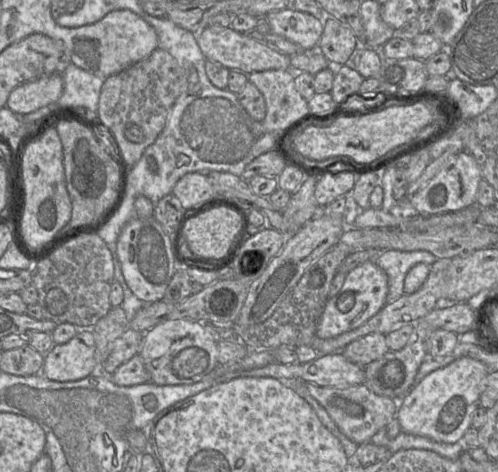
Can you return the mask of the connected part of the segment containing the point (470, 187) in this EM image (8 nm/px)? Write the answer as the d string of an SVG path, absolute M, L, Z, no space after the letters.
M461 151L451 157L423 189L410 197L411 208L419 215L437 215L475 205L479 183L482 179L475 158L468 152Z

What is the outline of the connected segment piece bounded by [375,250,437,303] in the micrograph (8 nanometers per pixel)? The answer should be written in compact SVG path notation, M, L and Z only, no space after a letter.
M385 250L377 253L375 262L386 273L388 293L386 303L392 303L404 294L404 280L408 271L418 263L428 266L437 258L428 251Z

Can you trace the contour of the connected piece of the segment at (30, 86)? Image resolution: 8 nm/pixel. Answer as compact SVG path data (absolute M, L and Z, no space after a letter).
M54 73L20 84L7 100L8 107L16 115L32 113L56 103L62 95L64 80L61 73Z

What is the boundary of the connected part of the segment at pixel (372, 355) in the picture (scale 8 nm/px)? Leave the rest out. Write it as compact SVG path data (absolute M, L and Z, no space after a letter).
M371 333L348 344L342 354L351 362L364 367L380 359L389 351L386 336L382 333Z

